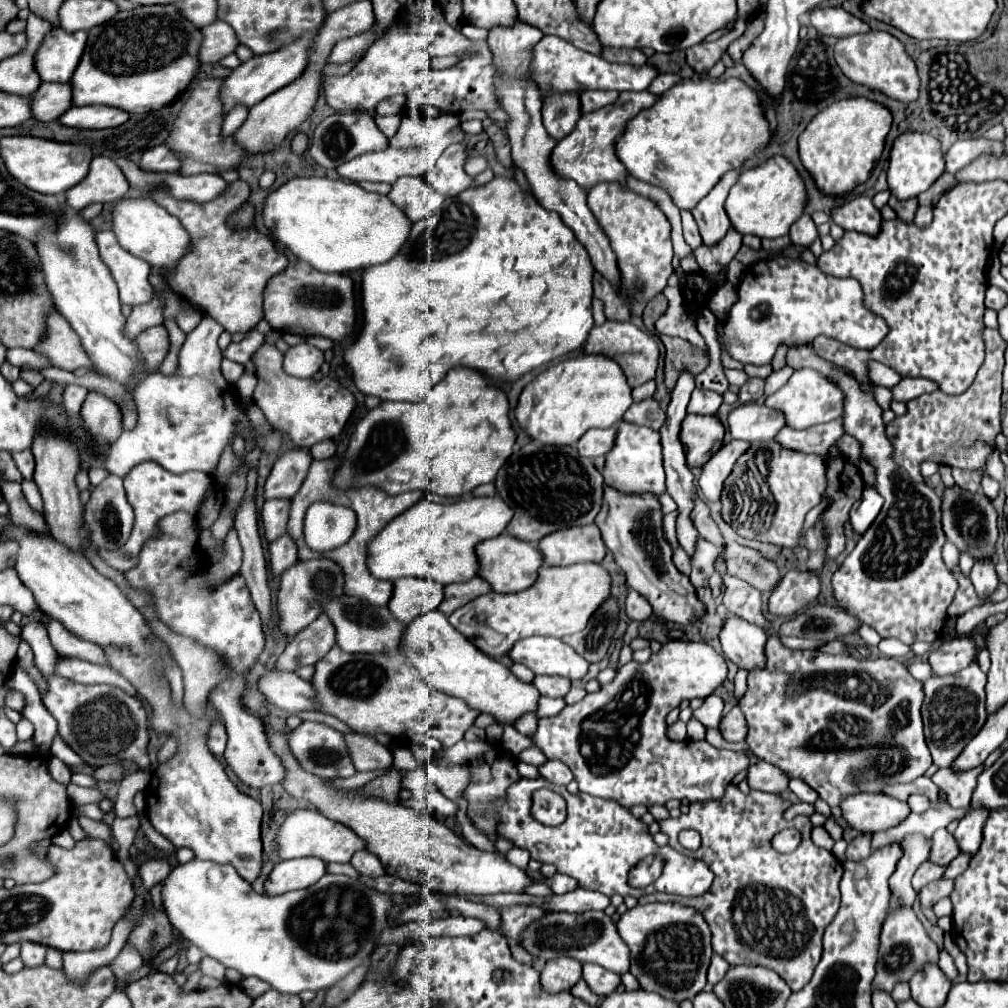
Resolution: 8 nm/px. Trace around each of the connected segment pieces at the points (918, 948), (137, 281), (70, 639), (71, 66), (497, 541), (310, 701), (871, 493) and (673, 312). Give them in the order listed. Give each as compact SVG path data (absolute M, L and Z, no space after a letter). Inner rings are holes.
M900 905L896 911L892 911L886 917L880 941L882 943L880 943L878 963L876 963L874 987L882 987L886 991L892 991L896 981L910 981L914 971L922 969L924 963L928 963L928 961L936 963L938 961L938 945L928 937L928 933L924 931L920 919L912 911L912 907Z
M100 231L96 235L102 261L108 265L118 289L122 305L144 305L154 297L154 289L148 285L150 265L126 249L122 249L112 231Z
M50 619L48 635L50 635L50 641L52 641L54 649L56 649L60 655L64 655L64 657L80 657L80 659L86 659L86 661L90 661L90 663L106 665L106 659L102 657L102 651L98 649L98 645L76 637L76 635L70 633L64 625L60 625L60 621Z
M54 27L36 53L36 71L40 73L40 79L56 83L70 81L84 53L86 39L86 31L66 33L64 29Z
M500 533L498 537L486 539L476 547L480 559L480 577L492 585L492 591L498 593L518 593L528 589L536 579L538 571L544 567L544 555L538 545L512 537L510 533Z
M270 669L258 679L260 693L274 705L286 711L316 711L314 709L314 691L310 683L300 679L292 671Z
M866 487L860 497L860 503L850 509L850 525L854 527L854 531L862 535L880 513L880 507L882 507L880 493L874 487Z
M668 285L664 289L664 295L668 297L670 305L668 305L666 313L656 321L656 331L662 333L662 335L668 335L668 337L686 339L700 349L706 349L706 343L704 343L702 335L698 333L696 323L684 311L684 299L682 299L680 287L678 285ZM670 293L674 297L670 297Z

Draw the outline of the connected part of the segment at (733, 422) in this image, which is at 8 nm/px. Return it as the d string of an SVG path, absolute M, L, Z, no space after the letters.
M760 403L738 405L728 417L730 433L740 441L770 441L778 435L782 427L786 427L786 417L782 411L770 409Z

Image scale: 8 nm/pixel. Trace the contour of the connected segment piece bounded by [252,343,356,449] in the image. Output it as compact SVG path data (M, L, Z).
M264 343L252 355L252 363L254 363L256 377L258 377L254 401L264 411L264 415L272 427L278 427L298 447L306 447L306 449L310 449L318 441L334 439L342 433L342 429L356 405L356 399L336 379L322 377L320 381L314 381L314 379L290 377L282 369L282 353L274 345L268 345L268 343Z

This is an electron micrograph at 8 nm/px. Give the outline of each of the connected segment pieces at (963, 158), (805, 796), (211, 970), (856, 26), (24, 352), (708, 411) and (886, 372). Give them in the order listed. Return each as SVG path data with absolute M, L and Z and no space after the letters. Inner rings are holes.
M969 137L966 141L956 141L950 151L946 153L946 171L956 173L970 165L974 159L980 155L992 155L1002 157L1004 155L1004 143L1002 141L992 141L992 139Z
M790 779L788 787L804 803L814 803L818 799L818 793L814 793L814 789L810 789L810 785L806 785L802 779Z
M202 957L202 961L200 961L200 971L202 971L204 975L216 977L216 979L224 979L226 967L224 967L220 961L212 959L212 957Z
M824 7L810 11L810 25L822 35L830 37L848 37L856 33L866 33L870 27L858 17L846 13L842 7Z
M22 347L8 349L6 351L6 361L10 361L16 367L22 367L22 365L32 365L34 369L50 367L50 361L46 361L44 357L38 357L38 353L30 351L30 349L22 349Z
M694 389L690 405L688 405L688 413L696 413L696 415L716 415L718 407L722 405L722 395L714 393L714 391L704 391L704 389Z
M868 361L868 379L876 385L892 389L902 377L898 377L898 373L894 373L894 369L890 369L878 361Z

